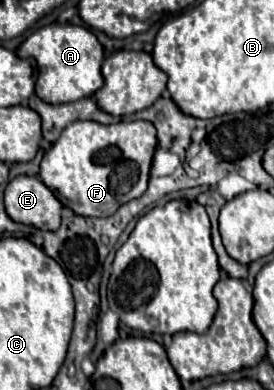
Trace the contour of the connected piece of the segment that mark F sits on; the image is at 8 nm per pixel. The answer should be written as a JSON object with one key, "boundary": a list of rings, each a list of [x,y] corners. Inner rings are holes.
{"boundary":[[[77,120],[69,124],[61,138],[45,152],[39,178],[57,198],[81,216],[111,216],[125,202],[139,198],[147,190],[149,168],[157,148],[155,128],[147,120],[99,124]]]}

